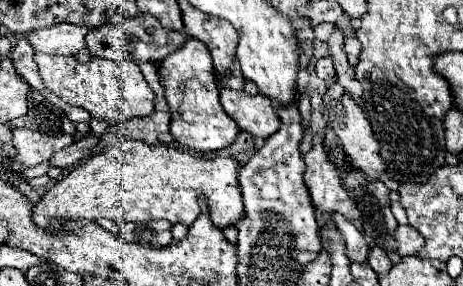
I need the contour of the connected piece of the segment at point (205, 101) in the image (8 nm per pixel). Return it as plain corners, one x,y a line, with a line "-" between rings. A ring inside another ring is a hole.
189,38
183,48
161,60
159,80
165,88
165,98
171,108
171,136
185,148
195,152
215,152
229,148
239,134
237,124
227,116
219,104
217,78
213,78
213,62
209,48
195,38

